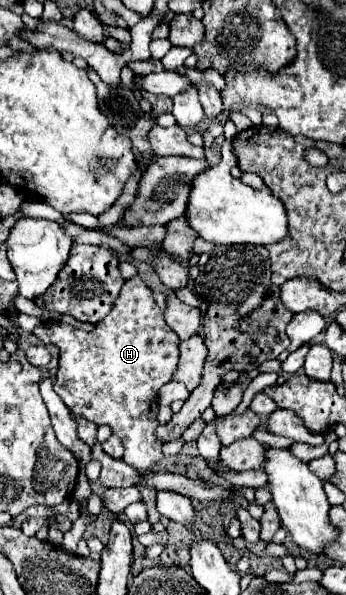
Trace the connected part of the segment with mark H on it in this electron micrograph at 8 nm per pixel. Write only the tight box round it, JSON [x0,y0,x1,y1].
[32,277,180,469]

